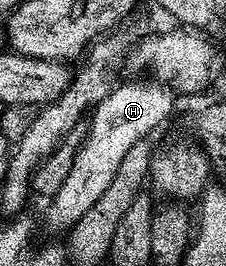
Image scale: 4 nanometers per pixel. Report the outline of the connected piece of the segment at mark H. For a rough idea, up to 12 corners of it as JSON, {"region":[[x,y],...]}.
{"region":[[123,84],[96,104],[43,220],[66,233],[129,148],[175,108],[172,89]]}

